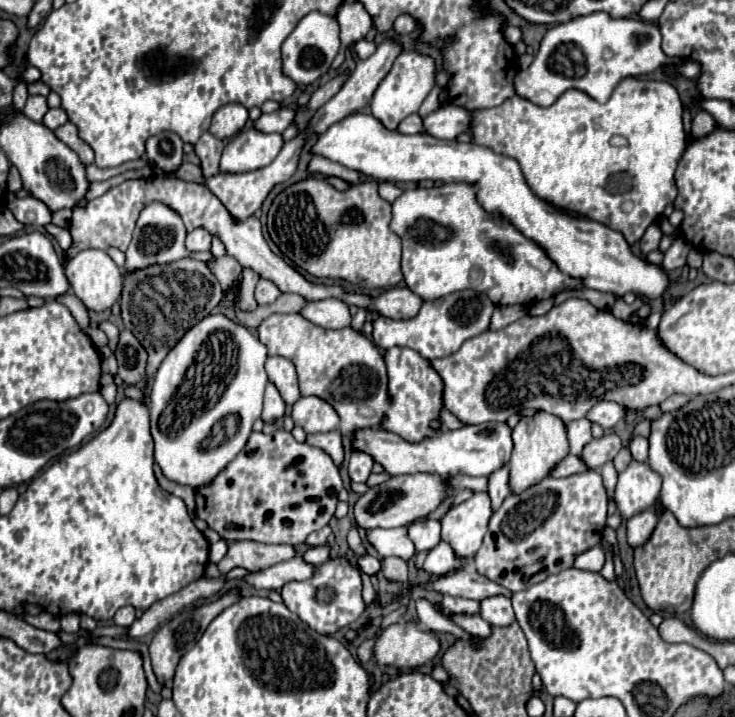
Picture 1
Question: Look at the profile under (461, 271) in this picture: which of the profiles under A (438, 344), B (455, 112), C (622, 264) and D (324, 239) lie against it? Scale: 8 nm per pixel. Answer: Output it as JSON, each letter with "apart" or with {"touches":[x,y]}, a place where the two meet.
{"A":{"touches":[463,290]},"B":"apart","C":{"touches":[516,229]},"D":{"touches":[400,240]}}

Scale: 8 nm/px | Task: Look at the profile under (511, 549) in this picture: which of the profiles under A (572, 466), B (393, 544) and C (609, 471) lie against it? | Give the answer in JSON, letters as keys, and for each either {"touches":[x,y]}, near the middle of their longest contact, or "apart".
{"A":{"touches":[568,476]},"B":"apart","C":{"touches":[604,484]}}

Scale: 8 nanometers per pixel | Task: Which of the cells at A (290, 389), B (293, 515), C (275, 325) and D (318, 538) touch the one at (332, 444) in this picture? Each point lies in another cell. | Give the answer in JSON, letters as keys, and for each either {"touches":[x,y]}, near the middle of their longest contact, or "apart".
{"A":"apart","B":{"touches":[325,451]},"C":{"touches":[341,433]},"D":"apart"}

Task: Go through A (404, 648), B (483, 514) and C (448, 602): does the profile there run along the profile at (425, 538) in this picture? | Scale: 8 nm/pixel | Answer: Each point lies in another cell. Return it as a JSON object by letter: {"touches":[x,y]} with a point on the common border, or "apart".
{"A":"apart","B":{"touches":[440,530]},"C":"apart"}

